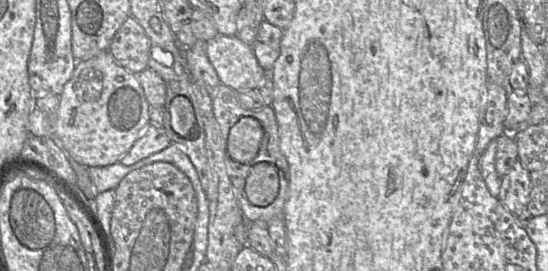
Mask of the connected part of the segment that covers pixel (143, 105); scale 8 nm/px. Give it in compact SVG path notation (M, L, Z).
M101 52L89 60L77 61L77 65L73 72L71 79L66 83L63 92L60 95L60 105L58 112L56 113L56 120L50 121L49 117L37 108L33 108L29 115L28 130L29 135L36 137L51 137L58 141L63 150L69 156L70 159L89 167L101 167L115 164L121 161L121 158L128 153L135 141L145 132L150 125L150 104L147 101L144 91L138 81L137 75L128 72L122 66L120 66L114 57L108 52Z

